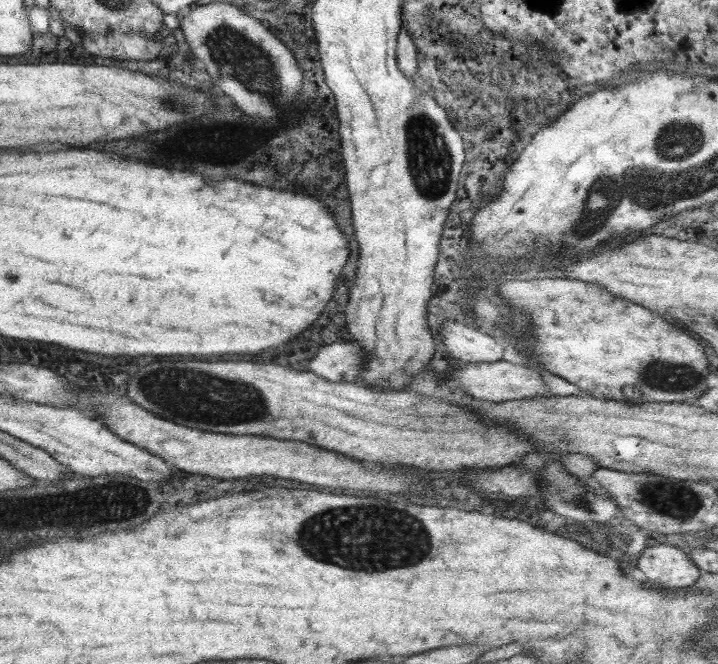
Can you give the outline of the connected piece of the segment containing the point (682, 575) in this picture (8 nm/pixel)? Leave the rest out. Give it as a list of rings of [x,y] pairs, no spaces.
[[[652,546],[637,560],[643,578],[668,589],[691,587],[701,575],[687,548]]]

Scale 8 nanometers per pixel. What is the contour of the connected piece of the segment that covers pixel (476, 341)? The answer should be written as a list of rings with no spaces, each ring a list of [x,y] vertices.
[[[444,322],[439,335],[455,363],[496,362],[504,356],[504,348],[494,338],[460,322]]]

